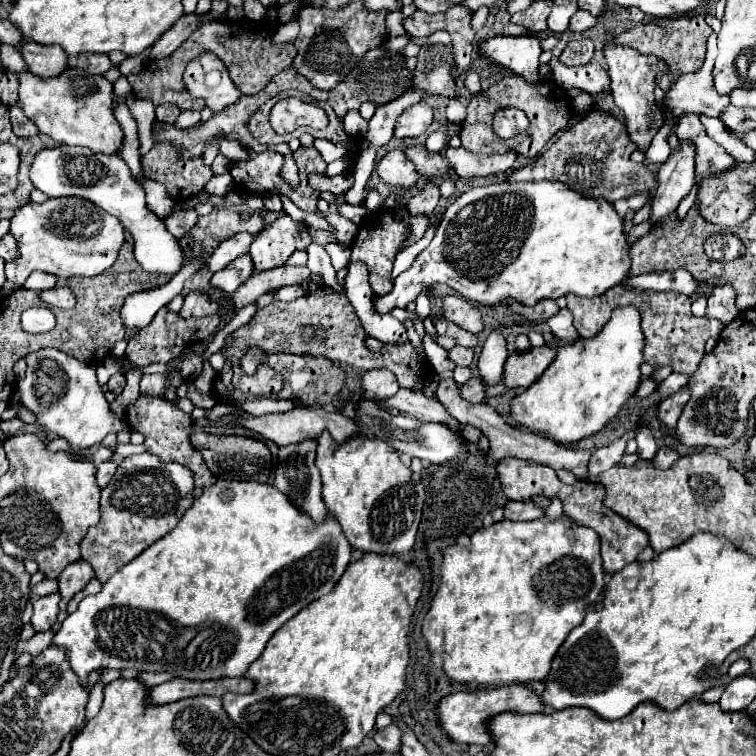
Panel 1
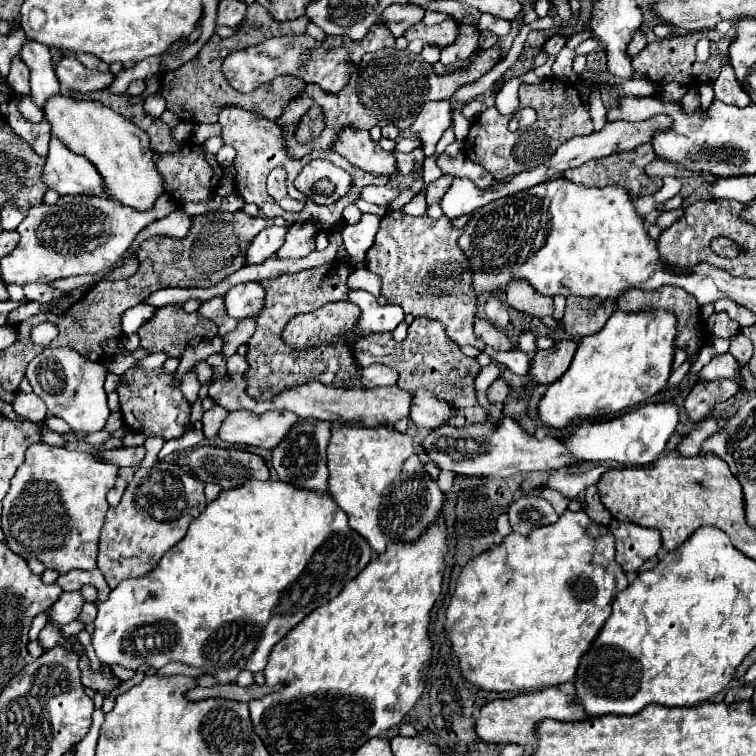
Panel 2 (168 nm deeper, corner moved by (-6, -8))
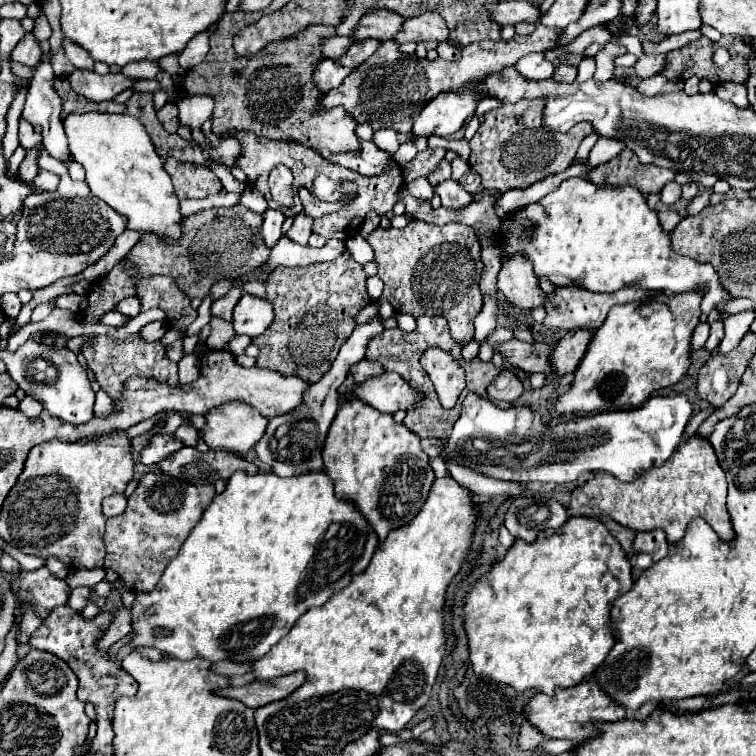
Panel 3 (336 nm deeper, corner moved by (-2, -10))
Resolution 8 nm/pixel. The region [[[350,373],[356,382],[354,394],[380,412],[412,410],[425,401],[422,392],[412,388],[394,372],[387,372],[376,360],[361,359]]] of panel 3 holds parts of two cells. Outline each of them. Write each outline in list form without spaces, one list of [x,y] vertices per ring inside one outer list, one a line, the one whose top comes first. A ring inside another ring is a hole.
[[[361,359],[360,362],[353,366],[352,371],[350,371],[356,384],[363,384],[363,382],[371,378],[385,374],[385,372],[380,362],[366,359]]]
[[[387,371],[363,384],[356,384],[354,394],[380,412],[388,413],[417,409],[425,401],[422,392],[412,388],[399,374]]]

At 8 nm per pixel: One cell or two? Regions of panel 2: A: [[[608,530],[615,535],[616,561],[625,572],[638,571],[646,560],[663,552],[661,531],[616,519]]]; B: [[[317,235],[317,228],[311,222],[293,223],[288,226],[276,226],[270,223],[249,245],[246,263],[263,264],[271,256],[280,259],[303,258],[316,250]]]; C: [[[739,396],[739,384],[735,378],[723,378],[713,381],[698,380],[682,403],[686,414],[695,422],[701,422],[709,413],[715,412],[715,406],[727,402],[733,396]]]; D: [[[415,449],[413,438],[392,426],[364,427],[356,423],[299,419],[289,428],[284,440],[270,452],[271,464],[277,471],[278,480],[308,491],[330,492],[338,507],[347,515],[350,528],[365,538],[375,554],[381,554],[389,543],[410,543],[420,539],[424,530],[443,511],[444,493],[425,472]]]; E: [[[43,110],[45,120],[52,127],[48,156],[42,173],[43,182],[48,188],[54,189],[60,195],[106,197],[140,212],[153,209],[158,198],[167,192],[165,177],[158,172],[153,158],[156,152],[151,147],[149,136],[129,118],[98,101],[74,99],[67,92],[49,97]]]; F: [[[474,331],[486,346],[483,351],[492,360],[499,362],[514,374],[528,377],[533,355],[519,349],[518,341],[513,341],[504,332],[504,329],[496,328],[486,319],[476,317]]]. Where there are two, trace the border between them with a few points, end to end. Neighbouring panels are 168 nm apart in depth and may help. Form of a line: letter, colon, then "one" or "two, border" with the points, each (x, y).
A: one
B: two, border (288, 226), (285, 230), (283, 242), (275, 252), (275, 255)
C: one
D: two, border (332, 423), (330, 426), (330, 438), (325, 448), (329, 472), (327, 479), (328, 491)
E: two, border (52, 135), (59, 138), (71, 151), (79, 153), (94, 166), (100, 176), (106, 196)
F: two, border (486, 345), (488, 344), (498, 350), (518, 349)

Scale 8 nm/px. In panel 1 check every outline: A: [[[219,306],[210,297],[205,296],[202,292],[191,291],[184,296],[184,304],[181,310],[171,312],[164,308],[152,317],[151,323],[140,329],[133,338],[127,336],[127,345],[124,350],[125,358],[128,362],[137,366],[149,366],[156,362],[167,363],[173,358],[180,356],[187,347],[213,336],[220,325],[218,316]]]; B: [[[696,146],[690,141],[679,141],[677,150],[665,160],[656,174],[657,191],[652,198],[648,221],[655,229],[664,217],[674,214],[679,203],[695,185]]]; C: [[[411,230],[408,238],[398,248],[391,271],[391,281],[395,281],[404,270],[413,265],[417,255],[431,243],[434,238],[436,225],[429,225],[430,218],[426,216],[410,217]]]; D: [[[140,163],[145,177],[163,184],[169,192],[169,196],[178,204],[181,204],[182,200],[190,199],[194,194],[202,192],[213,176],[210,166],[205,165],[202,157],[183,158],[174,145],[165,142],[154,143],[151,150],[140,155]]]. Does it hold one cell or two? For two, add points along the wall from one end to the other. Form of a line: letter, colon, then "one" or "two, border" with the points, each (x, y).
A: two, border (217, 313), (189, 316), (187, 318), (177, 315)
B: one
C: two, border (429, 225), (415, 243), (398, 251)
D: one

